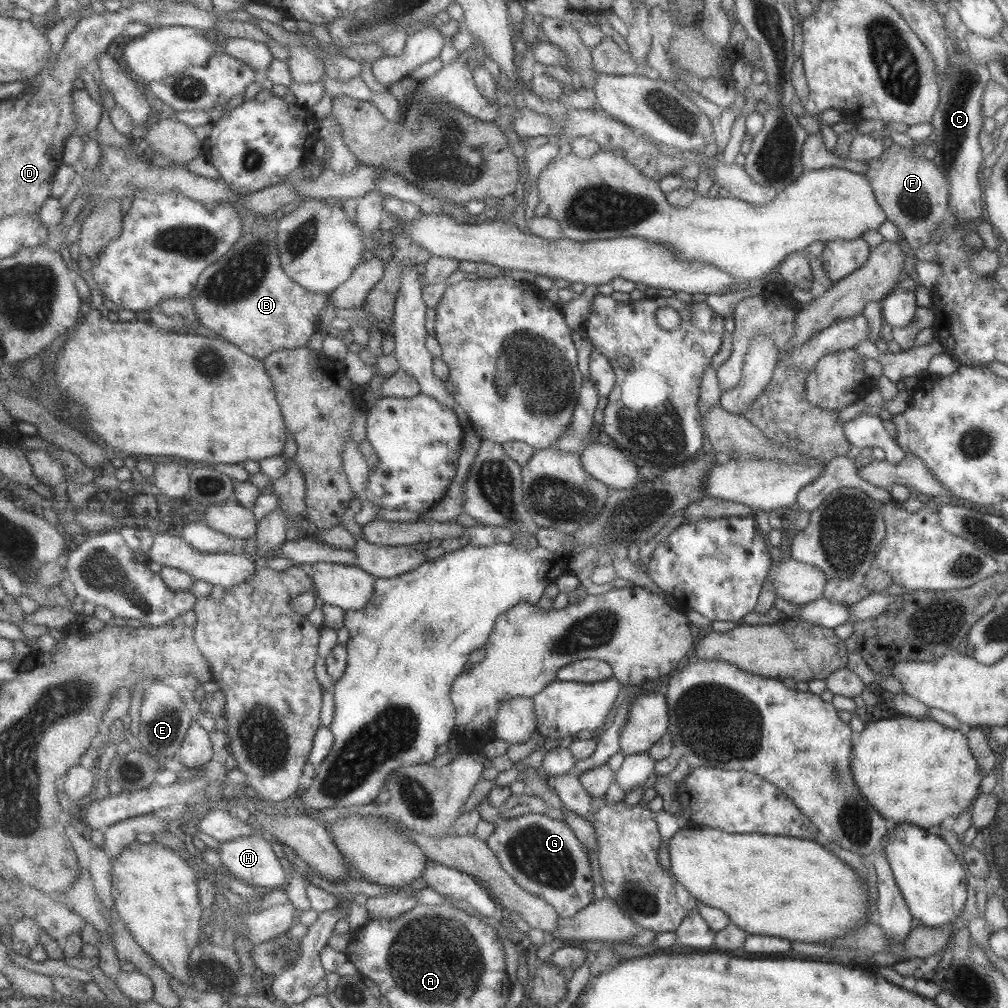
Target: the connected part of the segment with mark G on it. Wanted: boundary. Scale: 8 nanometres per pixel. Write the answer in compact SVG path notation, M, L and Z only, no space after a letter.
M530 812L517 818L501 818L486 839L503 868L531 894L551 903L560 917L569 918L587 907L593 896L587 846L577 833L561 820Z

